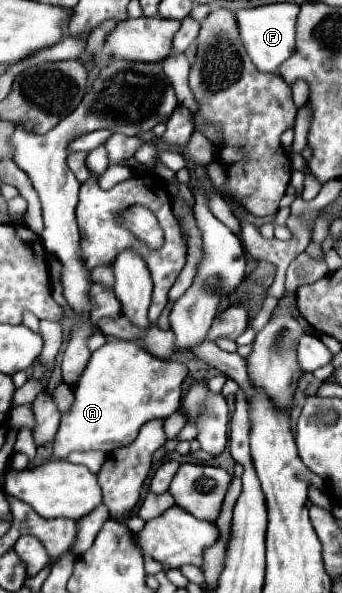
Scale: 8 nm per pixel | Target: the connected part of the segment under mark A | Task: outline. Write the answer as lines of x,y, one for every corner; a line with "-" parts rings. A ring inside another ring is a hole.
107,341
103,347
93,351
91,361
87,363
83,375
75,385
71,385
73,391
73,403
71,407
61,415
61,423
53,441
53,455
57,459
67,459
73,451
103,451
109,453
113,449
125,447
135,441
139,429
143,423
151,419
167,419
171,413
179,409
181,401
181,385
187,379
189,369
179,361
167,361
153,357
145,349
141,349
137,343
131,341

